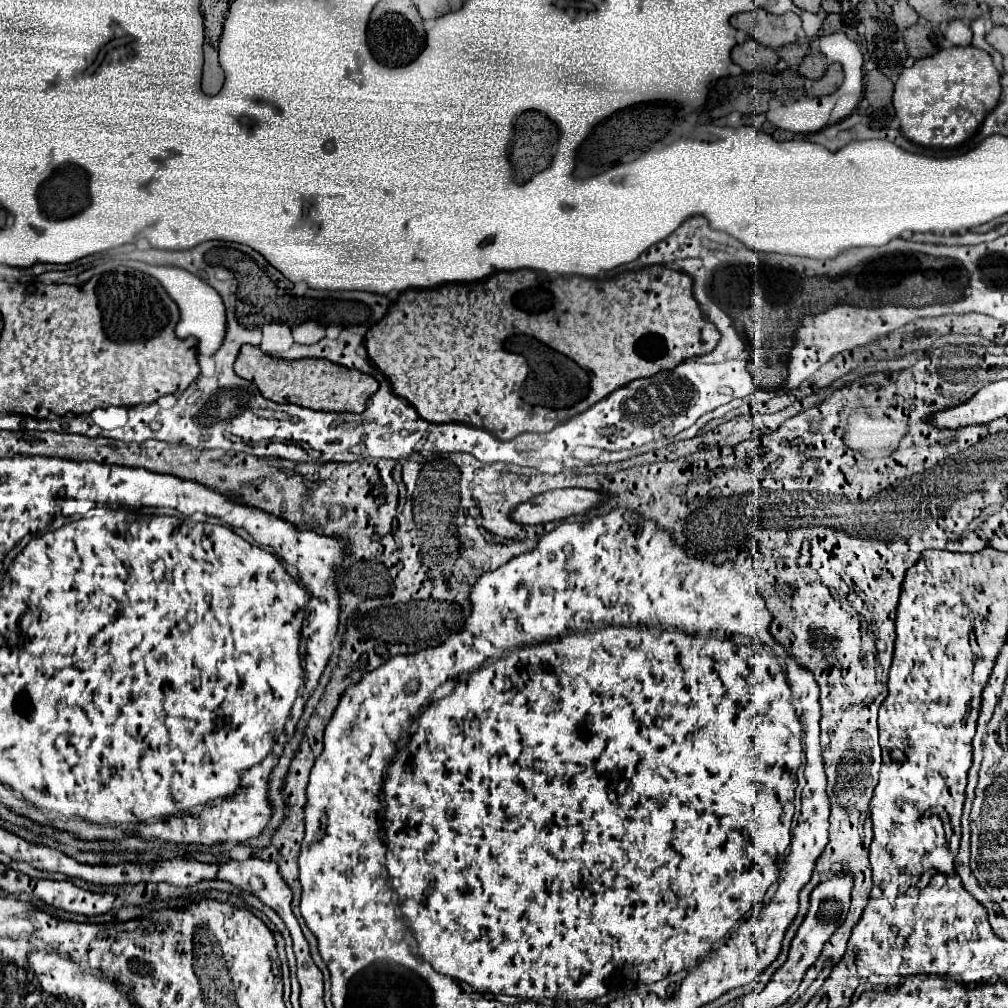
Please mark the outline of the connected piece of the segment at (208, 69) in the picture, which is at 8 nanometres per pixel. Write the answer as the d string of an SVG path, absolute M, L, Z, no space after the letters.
M205 60L203 64L203 80L201 80L201 88L205 94L217 94L223 86L223 70L219 66L217 60Z

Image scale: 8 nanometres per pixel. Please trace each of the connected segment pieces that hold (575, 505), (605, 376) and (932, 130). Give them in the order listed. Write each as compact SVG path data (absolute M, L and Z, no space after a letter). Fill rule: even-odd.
M565 488L565 490L549 490L535 496L529 502L513 508L511 520L517 524L545 524L553 520L563 520L573 514L581 514L593 506L597 506L605 496L593 490L583 488Z
M647 266L635 272L623 272L609 280L593 280L583 276L563 278L563 276L549 276L545 272L535 270L515 270L515 272L497 272L491 278L469 282L469 284L443 284L431 290L405 290L399 298L389 306L387 314L371 326L365 334L365 348L371 362L387 376L391 382L393 394L407 398L411 406L419 412L419 416L427 422L441 422L443 418L451 420L485 420L485 422L457 422L457 424L471 424L499 436L499 440L511 440L523 432L549 432L557 424L581 414L583 410L591 408L599 400L603 400L613 390L625 386L635 378L647 378L657 374L659 370L671 370L683 360L691 356L703 356L711 352L719 342L719 330L701 314L697 300L693 298L693 280L685 272L675 272L665 266Z
M953 46L905 68L895 84L893 106L903 136L923 148L957 148L975 136L985 116L1001 98L1001 74L987 52L975 46Z

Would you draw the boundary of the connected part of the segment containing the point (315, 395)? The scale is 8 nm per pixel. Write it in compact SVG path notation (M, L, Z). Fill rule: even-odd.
M245 344L239 350L237 362L235 362L235 374L253 382L259 388L261 396L267 400L289 402L311 410L323 410L323 412L361 414L365 410L365 402L369 400L369 396L373 396L379 388L373 376L367 376L359 370L347 370L323 358L277 360L263 354L257 346L251 346L251 344Z

